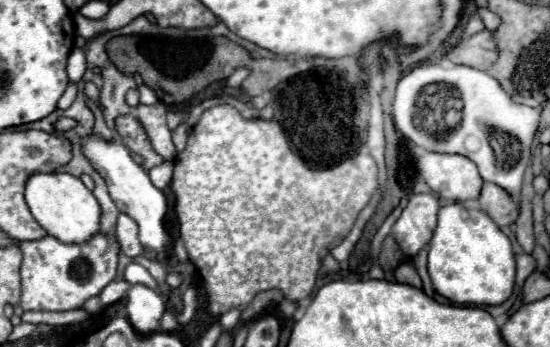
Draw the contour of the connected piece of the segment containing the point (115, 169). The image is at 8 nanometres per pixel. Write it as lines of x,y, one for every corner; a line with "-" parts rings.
90,132
88,136
84,136
80,140
82,146
82,154
88,158
88,162
94,166
94,170
106,180
108,192
112,196
112,200
116,202
118,210
128,214
132,220
136,220
138,228
140,228
140,242
144,248
152,248
158,254
158,260
162,262
166,258
166,244
168,244
168,232
166,232
166,198
160,190
156,190
146,174
144,168
140,168
128,148
120,142
118,136
106,140
94,132

